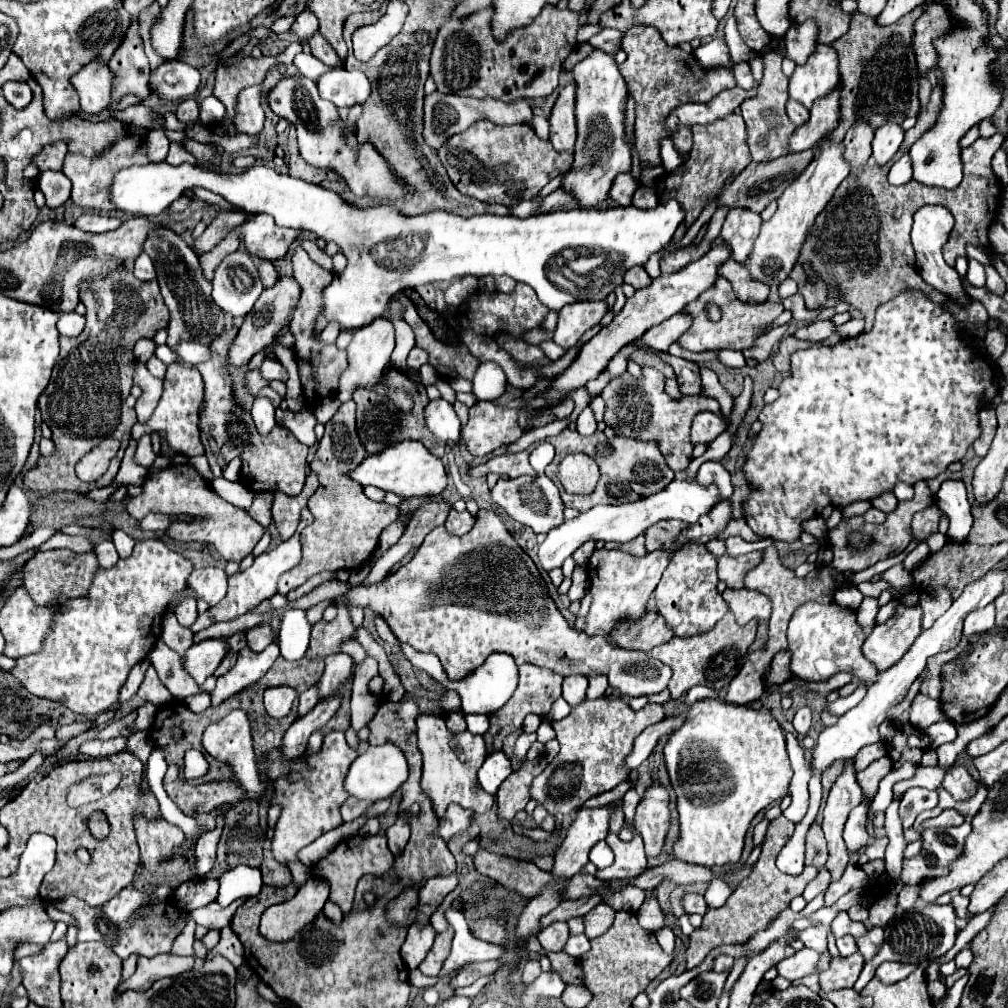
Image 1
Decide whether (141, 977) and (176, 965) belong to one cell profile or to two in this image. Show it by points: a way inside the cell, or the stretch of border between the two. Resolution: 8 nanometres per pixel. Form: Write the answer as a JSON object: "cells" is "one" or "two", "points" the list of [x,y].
{"cells":"one","points":[[159,968]]}

